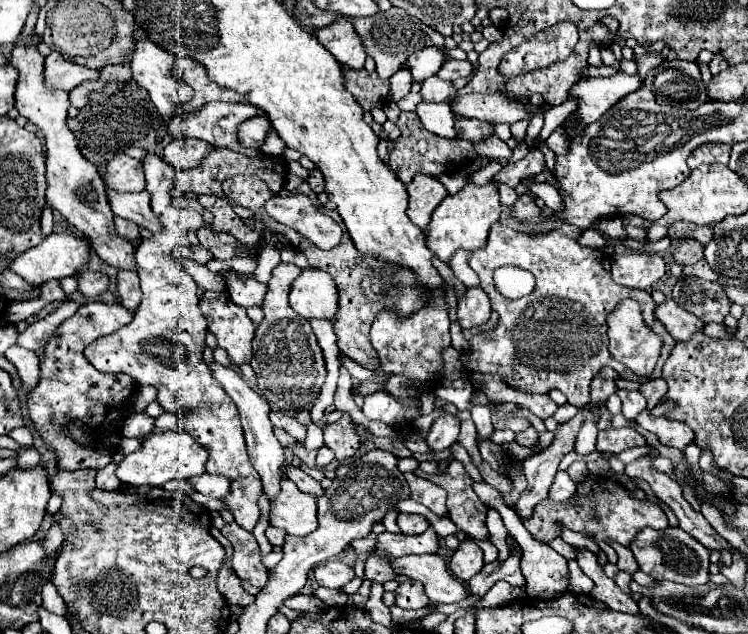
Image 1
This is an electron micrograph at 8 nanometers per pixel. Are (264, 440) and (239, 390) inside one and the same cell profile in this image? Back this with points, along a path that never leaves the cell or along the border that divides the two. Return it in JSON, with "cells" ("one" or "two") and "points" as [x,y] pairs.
{"cells":"one","points":[[252,414]]}

